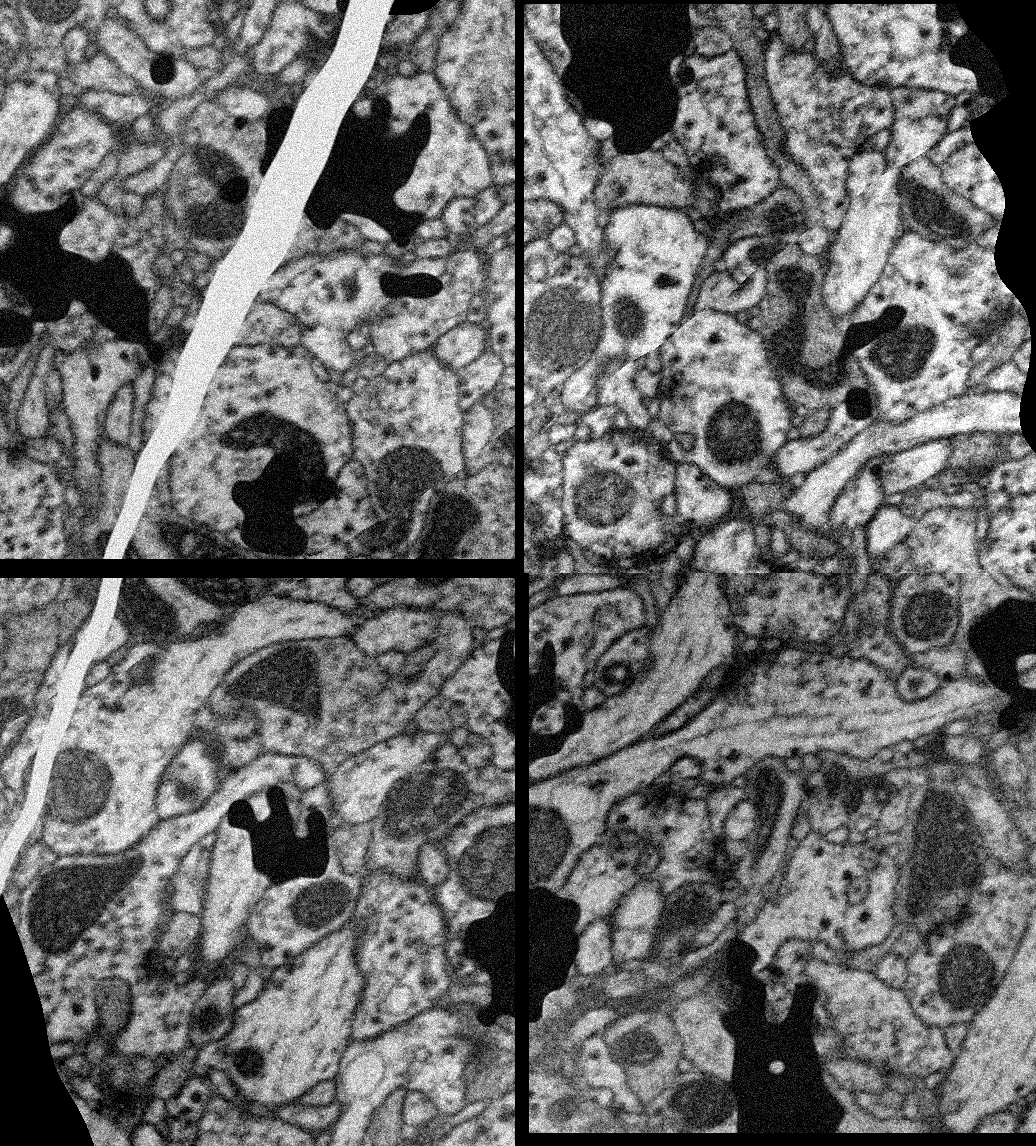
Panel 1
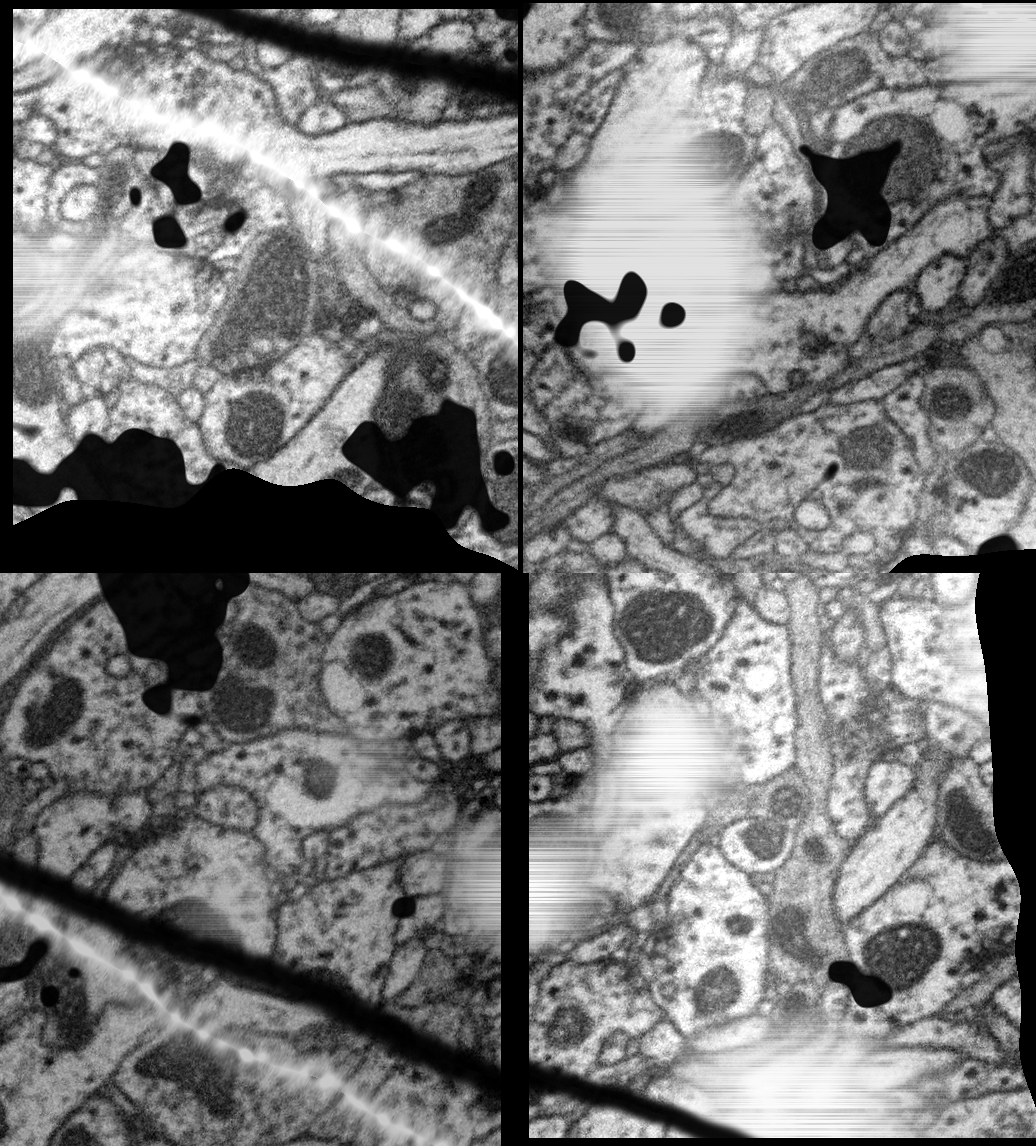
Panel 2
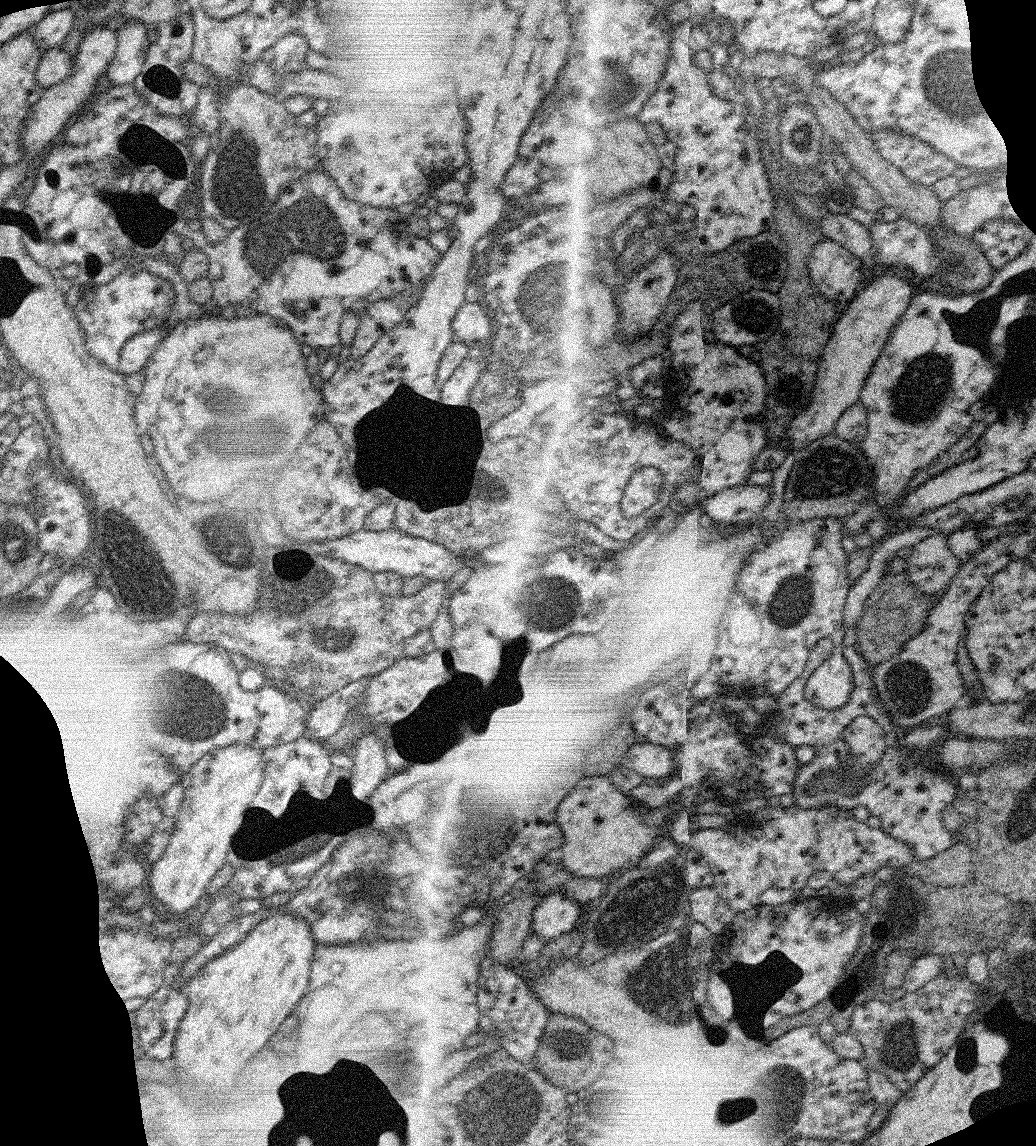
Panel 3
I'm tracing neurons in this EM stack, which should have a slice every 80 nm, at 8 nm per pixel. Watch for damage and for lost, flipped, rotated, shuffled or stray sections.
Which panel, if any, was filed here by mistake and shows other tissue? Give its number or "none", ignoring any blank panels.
none

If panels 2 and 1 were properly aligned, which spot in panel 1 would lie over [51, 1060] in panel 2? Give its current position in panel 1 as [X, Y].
[134, 709]

